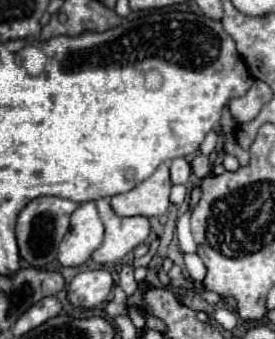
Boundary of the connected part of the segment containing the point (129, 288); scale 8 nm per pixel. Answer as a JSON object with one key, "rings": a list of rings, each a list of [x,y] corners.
{"rings":[[[124,265],[122,267],[122,271],[120,271],[120,281],[118,281],[118,285],[124,289],[124,293],[126,295],[132,295],[134,291],[136,291],[136,287],[138,287],[138,283],[134,281],[134,269],[130,267],[130,265]]]}

